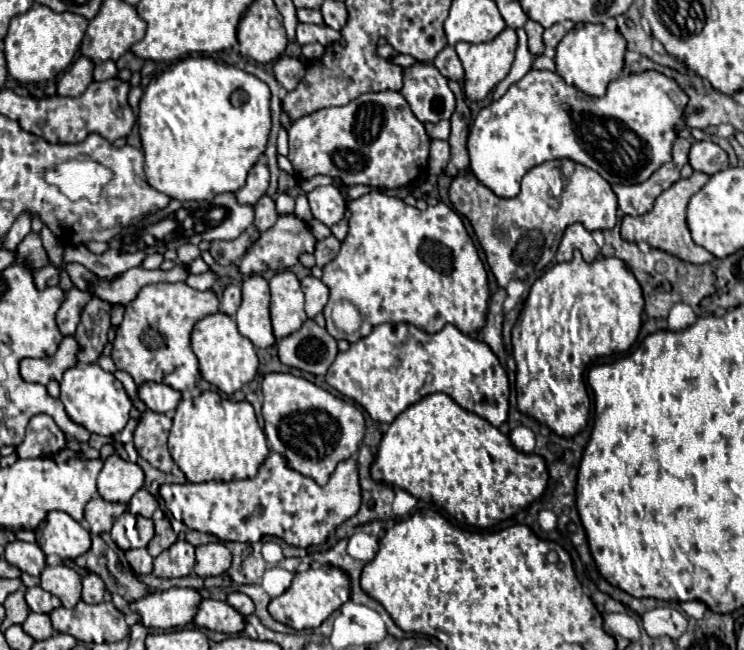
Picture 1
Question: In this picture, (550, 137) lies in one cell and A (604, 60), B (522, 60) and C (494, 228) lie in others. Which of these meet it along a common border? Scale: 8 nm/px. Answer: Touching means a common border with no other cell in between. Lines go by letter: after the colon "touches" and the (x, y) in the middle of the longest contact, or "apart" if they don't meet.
A: touches (581, 90)
B: touches (512, 84)
C: touches (531, 168)

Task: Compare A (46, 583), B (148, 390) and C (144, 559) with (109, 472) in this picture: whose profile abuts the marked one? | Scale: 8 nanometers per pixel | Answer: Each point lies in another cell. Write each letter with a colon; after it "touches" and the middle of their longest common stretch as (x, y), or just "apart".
A: apart
B: apart
C: apart

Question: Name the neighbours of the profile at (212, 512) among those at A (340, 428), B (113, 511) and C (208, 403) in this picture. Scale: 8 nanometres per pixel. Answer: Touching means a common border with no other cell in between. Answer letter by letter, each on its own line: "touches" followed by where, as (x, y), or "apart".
A: touches (306, 474)
B: apart
C: touches (233, 479)

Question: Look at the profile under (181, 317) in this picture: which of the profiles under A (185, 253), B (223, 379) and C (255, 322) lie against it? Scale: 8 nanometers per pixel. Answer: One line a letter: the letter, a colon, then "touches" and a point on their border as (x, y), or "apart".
A: apart
B: touches (190, 340)
C: apart

